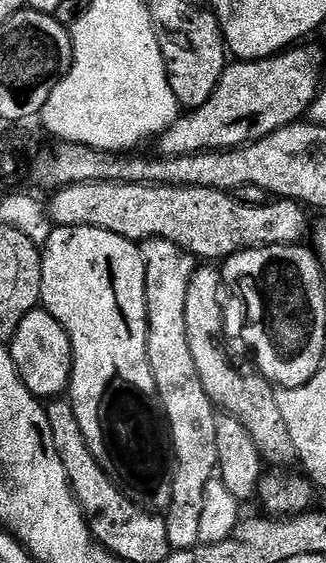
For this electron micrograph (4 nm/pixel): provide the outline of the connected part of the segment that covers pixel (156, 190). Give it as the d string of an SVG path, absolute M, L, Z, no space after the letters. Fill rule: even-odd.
M77 183L71 187L61 187L59 191L53 192L49 196L48 202L48 219L54 227L95 227L96 229L108 229L108 233L116 233L125 239L141 241L144 239L163 239L172 241L180 249L184 249L188 254L197 257L202 261L225 261L230 255L236 254L237 251L247 251L253 247L288 247L298 245L298 242L306 235L306 214L307 208L303 204L292 199L275 198L273 201L267 201L258 205L248 205L233 194L208 189L207 187L153 187L152 185L128 185L127 183Z

